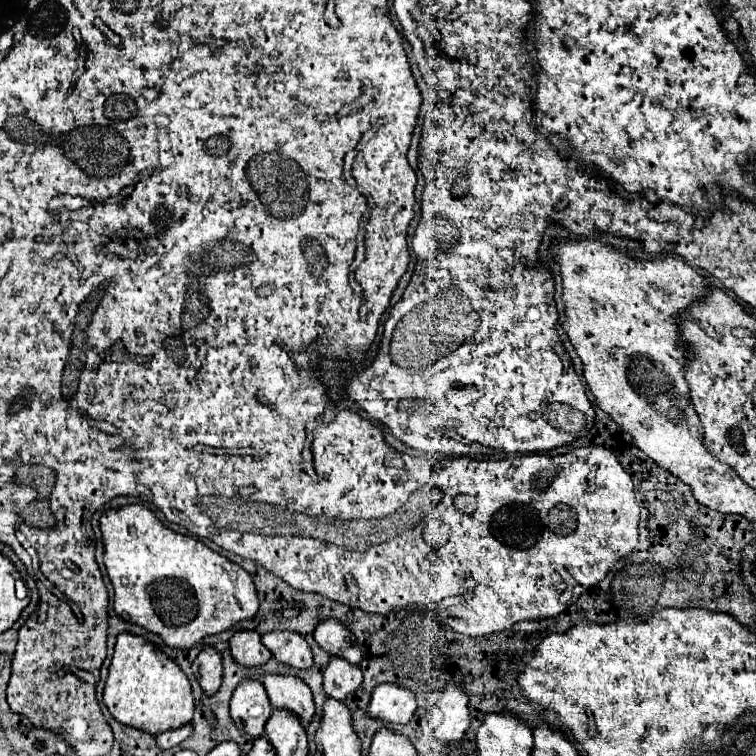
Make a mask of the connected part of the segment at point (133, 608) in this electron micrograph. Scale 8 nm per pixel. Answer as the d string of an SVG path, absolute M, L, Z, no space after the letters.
M142 504L110 508L100 516L104 566L114 586L114 610L122 620L144 626L158 634L172 648L190 648L208 634L218 634L232 628L238 620L252 618L258 612L256 588L252 576L236 562L210 550L192 536L178 534L166 528L156 514Z

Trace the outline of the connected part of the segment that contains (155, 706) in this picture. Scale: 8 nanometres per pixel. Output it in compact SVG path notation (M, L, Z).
M130 632L118 634L104 688L104 704L118 722L150 734L178 728L190 722L194 712L190 682L182 668L164 652L156 652L154 646L146 646L142 636L134 636Z

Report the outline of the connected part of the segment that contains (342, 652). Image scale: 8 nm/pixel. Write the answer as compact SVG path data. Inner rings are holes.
M320 620L314 628L314 640L330 654L342 656L352 664L358 664L362 658L360 648L356 646L356 640L340 620Z

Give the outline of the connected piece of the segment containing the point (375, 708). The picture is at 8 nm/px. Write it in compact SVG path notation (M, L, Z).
M378 684L372 692L368 714L384 722L406 724L416 710L416 692L400 684Z

